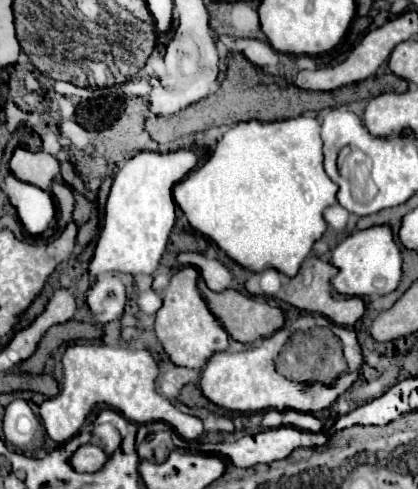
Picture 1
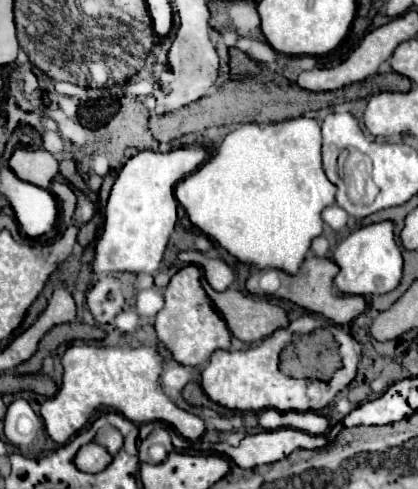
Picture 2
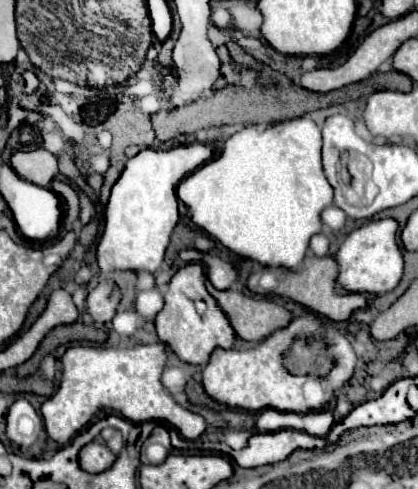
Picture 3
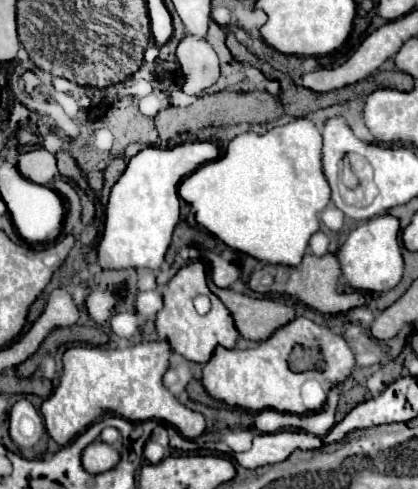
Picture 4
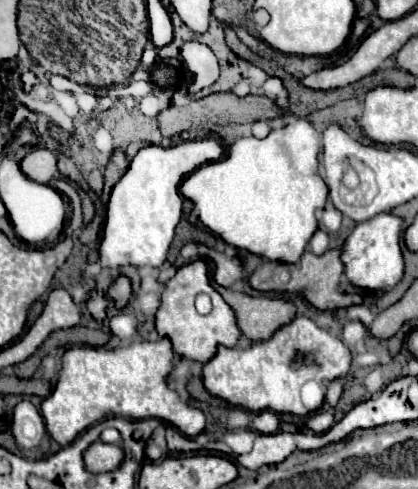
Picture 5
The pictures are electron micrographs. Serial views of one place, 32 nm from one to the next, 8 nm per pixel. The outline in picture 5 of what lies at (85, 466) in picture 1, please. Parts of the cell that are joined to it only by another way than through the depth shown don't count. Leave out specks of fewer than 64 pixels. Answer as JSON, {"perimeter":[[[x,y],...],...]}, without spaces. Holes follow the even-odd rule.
{"perimeter":[[[94,442],[86,452],[84,452],[84,464],[90,472],[112,472],[124,462],[124,450],[116,444],[104,444],[104,442]]]}

